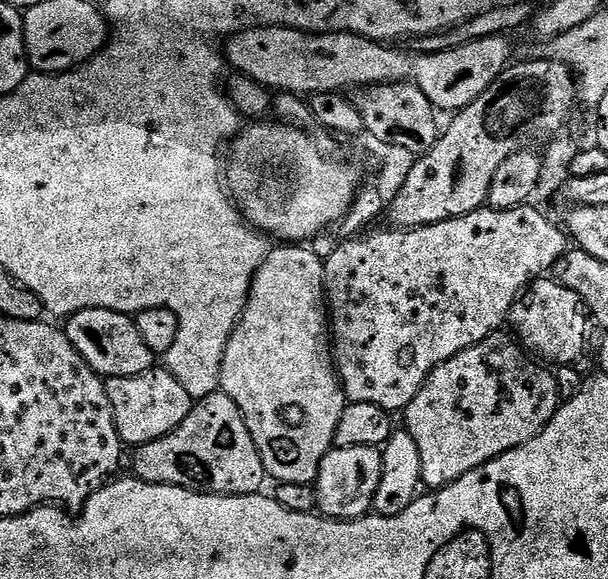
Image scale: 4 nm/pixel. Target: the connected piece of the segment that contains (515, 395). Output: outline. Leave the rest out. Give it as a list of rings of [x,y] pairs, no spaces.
[[[504,334],[488,336],[439,364],[424,380],[422,390],[418,390],[408,407],[403,409],[403,427],[410,438],[414,438],[418,458],[422,458],[420,478],[425,489],[445,488],[450,482],[462,478],[462,474],[470,474],[470,470],[506,454],[506,450],[528,444],[530,438],[548,425],[562,403],[555,375],[537,363],[511,335],[500,335]]]

